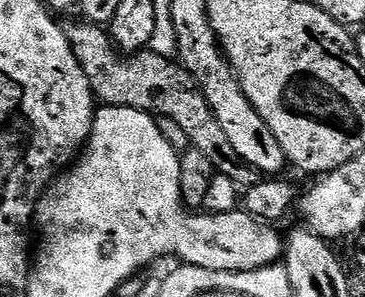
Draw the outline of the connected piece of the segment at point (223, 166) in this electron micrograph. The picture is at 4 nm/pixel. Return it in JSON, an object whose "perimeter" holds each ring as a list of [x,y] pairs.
{"perimeter":[[[79,21],[66,24],[67,40],[81,69],[85,69],[91,92],[100,104],[146,111],[152,117],[169,117],[177,121],[177,125],[181,125],[185,133],[189,133],[191,147],[205,153],[205,157],[213,161],[218,174],[229,177],[243,189],[259,182],[259,172],[254,171],[239,156],[237,149],[233,149],[229,137],[225,137],[225,129],[221,129],[213,109],[209,109],[205,97],[199,92],[195,78],[183,68],[182,63],[161,57],[149,49],[131,54],[124,53],[112,43],[110,34],[100,24],[90,21],[75,22]]]}

